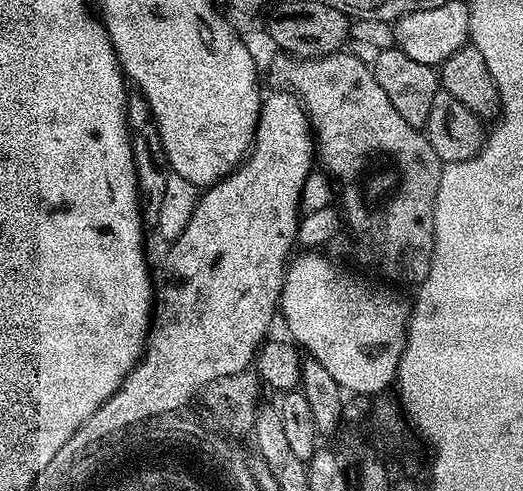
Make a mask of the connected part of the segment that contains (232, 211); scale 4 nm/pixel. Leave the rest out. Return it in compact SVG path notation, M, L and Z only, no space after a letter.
M288 90L273 91L277 92L271 93L270 96L268 93L262 99L261 116L257 120L257 132L253 135L253 147L249 149L245 159L229 175L215 184L208 185L198 195L195 214L191 214L191 222L187 222L183 234L179 234L179 238L166 247L169 249L165 252L165 261L162 262L161 269L158 272L156 269L155 279L153 280L153 314L149 326L149 336L145 340L145 350L141 354L141 359L127 374L127 378L119 386L119 390L115 390L115 394L111 394L111 398L107 398L107 402L103 402L103 406L99 406L99 410L95 410L95 414L91 414L91 418L87 418L87 422L83 422L79 426L79 430L75 430L75 434L71 434L69 444L64 444L58 451L56 460L51 460L49 463L50 469L60 469L61 465L74 459L76 453L81 451L81 448L85 448L87 444L91 444L100 439L101 436L105 436L105 433L112 432L113 428L121 427L122 424L134 425L143 422L145 419L155 419L159 416L180 413L184 409L181 407L192 396L194 399L208 384L215 382L217 378L227 378L231 374L244 372L256 361L258 350L261 349L261 345L265 343L270 335L269 327L272 326L273 319L276 321L279 316L281 287L285 281L285 269L290 263L291 253L294 251L292 248L295 248L297 244L297 225L299 223L299 213L302 211L301 191L310 172L314 171L315 168L315 137L304 104L294 93Z

